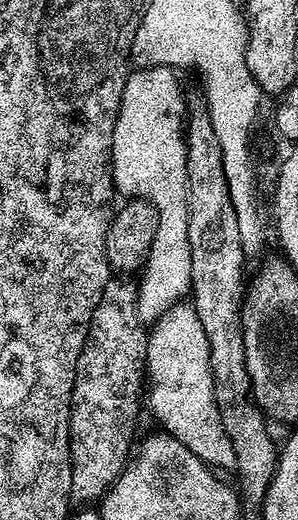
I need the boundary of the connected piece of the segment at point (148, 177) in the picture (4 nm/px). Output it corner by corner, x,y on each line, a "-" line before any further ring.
144,67
142,69
135,69
128,74
124,84
123,84
123,96
121,97
121,105
119,106
119,112
117,113
117,117
115,118
115,128
113,129
113,133
111,134
111,154
109,156
109,166
111,169
111,181
112,184
118,192
120,196
125,195
124,197
134,197
136,200
147,200
155,207
157,211
157,217
159,218
159,224
157,225
156,236
153,237
153,243
151,247
150,254
147,256
146,264
142,268
141,276
143,275
143,280
137,283
137,292
138,295
136,297
136,309
138,311
138,316
142,320
144,324
151,325
154,324
162,315
166,315
168,311
171,310
172,307
176,306
180,301
186,300
183,298
188,298
189,292
191,290
191,258
189,257
189,217
187,216
187,152
185,150
185,101
181,96
181,91
179,95
179,85
175,81
176,72
169,67

